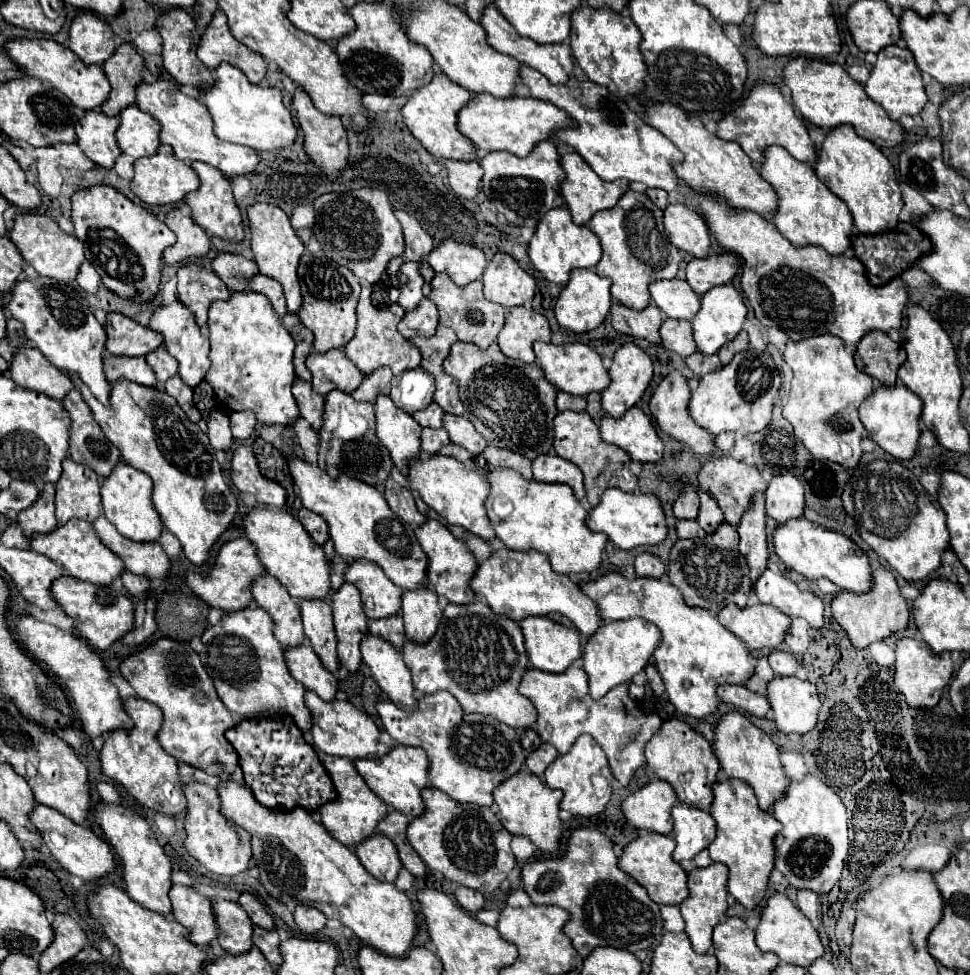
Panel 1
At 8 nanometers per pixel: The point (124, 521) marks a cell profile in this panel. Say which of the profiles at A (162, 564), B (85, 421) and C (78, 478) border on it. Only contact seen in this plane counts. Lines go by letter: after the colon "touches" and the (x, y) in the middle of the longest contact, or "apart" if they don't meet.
A: touches (124, 535)
B: touches (111, 470)
C: touches (100, 496)

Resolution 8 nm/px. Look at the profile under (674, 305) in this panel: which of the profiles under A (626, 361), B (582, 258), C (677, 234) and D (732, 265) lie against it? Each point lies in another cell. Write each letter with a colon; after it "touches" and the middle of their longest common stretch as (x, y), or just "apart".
A: apart
B: apart
C: apart
D: touches (691, 287)

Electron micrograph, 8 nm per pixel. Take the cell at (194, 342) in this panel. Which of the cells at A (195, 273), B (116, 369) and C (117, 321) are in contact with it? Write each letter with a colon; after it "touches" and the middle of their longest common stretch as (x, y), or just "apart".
A: touches (193, 314)
B: apart
C: touches (158, 332)

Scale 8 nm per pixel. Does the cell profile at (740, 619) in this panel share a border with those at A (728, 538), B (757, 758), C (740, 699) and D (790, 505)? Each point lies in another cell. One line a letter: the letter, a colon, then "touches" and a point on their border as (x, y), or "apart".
A: touches (728, 605)
B: apart
C: apart
D: apart

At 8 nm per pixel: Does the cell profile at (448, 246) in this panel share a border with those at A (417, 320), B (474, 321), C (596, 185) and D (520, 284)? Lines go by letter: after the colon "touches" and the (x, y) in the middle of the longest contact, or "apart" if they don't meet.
A: apart
B: touches (454, 281)
C: apart
D: touches (483, 270)

